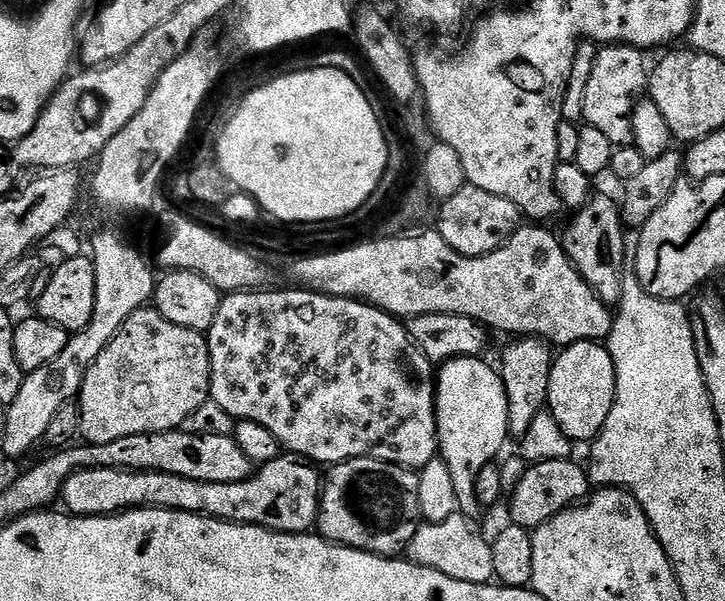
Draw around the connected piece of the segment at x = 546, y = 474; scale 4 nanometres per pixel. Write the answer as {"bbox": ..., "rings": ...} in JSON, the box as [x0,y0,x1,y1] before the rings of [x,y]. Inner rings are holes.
{"bbox":[510,458,590,530],"rings":[[[569,458],[529,463],[526,474],[522,474],[522,482],[518,482],[510,492],[510,500],[512,496],[511,523],[535,530],[559,512],[565,512],[567,508],[574,508],[587,500],[590,495],[588,469],[583,463],[575,464],[574,461],[575,459]]]}

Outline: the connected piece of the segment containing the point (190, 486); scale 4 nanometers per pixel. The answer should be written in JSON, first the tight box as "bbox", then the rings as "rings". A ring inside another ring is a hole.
{"bbox":[62,454,322,534],"rings":[[[281,454],[272,461],[266,461],[253,471],[250,478],[242,482],[230,482],[229,484],[219,484],[218,482],[194,482],[194,478],[178,478],[178,474],[162,474],[161,472],[132,472],[128,468],[80,468],[62,489],[63,507],[74,516],[113,516],[115,512],[128,512],[132,508],[169,508],[179,512],[198,512],[201,516],[212,516],[215,520],[225,520],[231,524],[249,524],[265,528],[271,532],[294,532],[297,534],[308,534],[317,527],[320,515],[320,490],[322,487],[322,472],[315,463],[309,462],[295,454]]]}

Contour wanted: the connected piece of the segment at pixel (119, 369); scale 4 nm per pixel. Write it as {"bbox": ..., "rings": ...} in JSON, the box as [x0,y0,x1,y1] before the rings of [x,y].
{"bbox":[78,307,212,444],"rings":[[[142,307],[126,318],[110,346],[98,354],[86,374],[78,397],[80,436],[90,444],[105,444],[118,442],[118,438],[130,438],[130,434],[175,432],[183,429],[186,418],[210,399],[211,391],[212,359],[205,333],[174,326],[174,322],[166,322],[155,307]]]}

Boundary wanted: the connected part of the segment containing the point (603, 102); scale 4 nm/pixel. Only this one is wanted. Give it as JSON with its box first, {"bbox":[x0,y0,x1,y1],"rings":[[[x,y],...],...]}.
{"bbox":[583,46,650,146],"rings":[[[604,46],[597,51],[593,70],[586,84],[583,119],[587,127],[602,130],[613,146],[628,146],[632,139],[632,111],[648,92],[650,60],[643,51],[627,46]]]}

